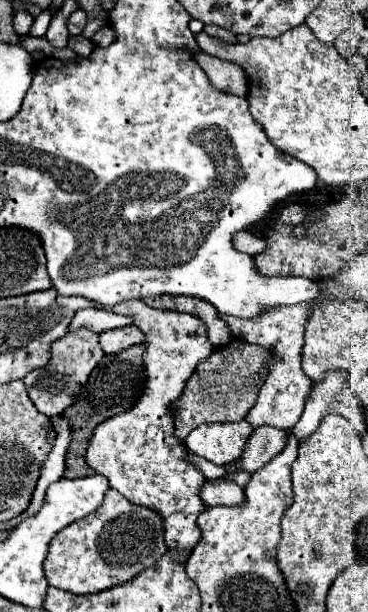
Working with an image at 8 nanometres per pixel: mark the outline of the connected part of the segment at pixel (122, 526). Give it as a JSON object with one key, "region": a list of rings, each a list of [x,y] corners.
{"region":[[[110,488],[98,510],[62,528],[50,540],[44,574],[50,586],[72,594],[94,594],[130,580],[130,576],[136,576],[142,568],[150,568],[162,552],[166,552],[162,520],[158,520],[150,508],[138,508]]]}

